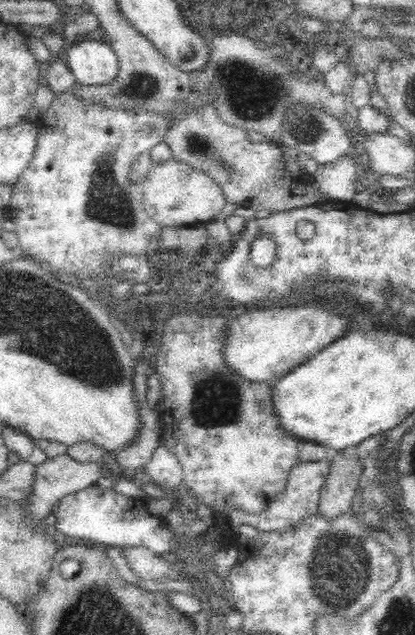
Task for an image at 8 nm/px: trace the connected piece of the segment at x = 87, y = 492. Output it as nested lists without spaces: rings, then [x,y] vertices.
[[[98,485],[80,489],[80,491],[62,497],[54,507],[56,530],[64,536],[88,539],[99,547],[117,548],[142,546],[163,557],[174,541],[174,532],[163,517],[148,512],[147,501],[150,497],[130,497],[116,489],[101,489]]]

